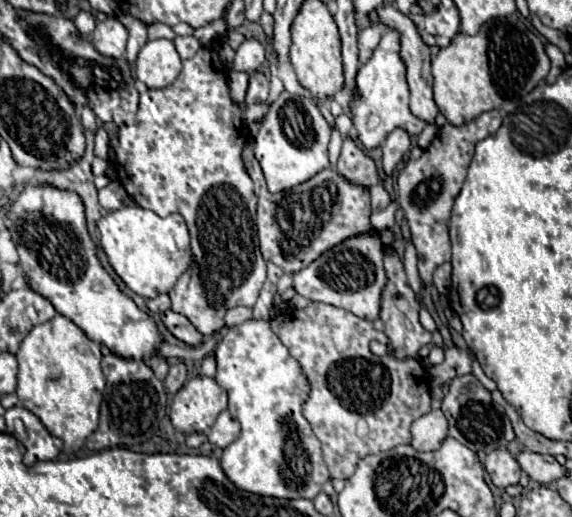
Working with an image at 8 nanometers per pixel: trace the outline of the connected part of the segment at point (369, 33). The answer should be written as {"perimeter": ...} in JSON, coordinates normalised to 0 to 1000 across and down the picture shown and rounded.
{"perimeter":[[[642,50],[642,54],[628,58],[624,93],[628,93],[628,120],[631,124],[638,124],[649,112],[652,97],[659,93],[659,81],[666,77],[666,66],[670,66],[666,50]]]}

